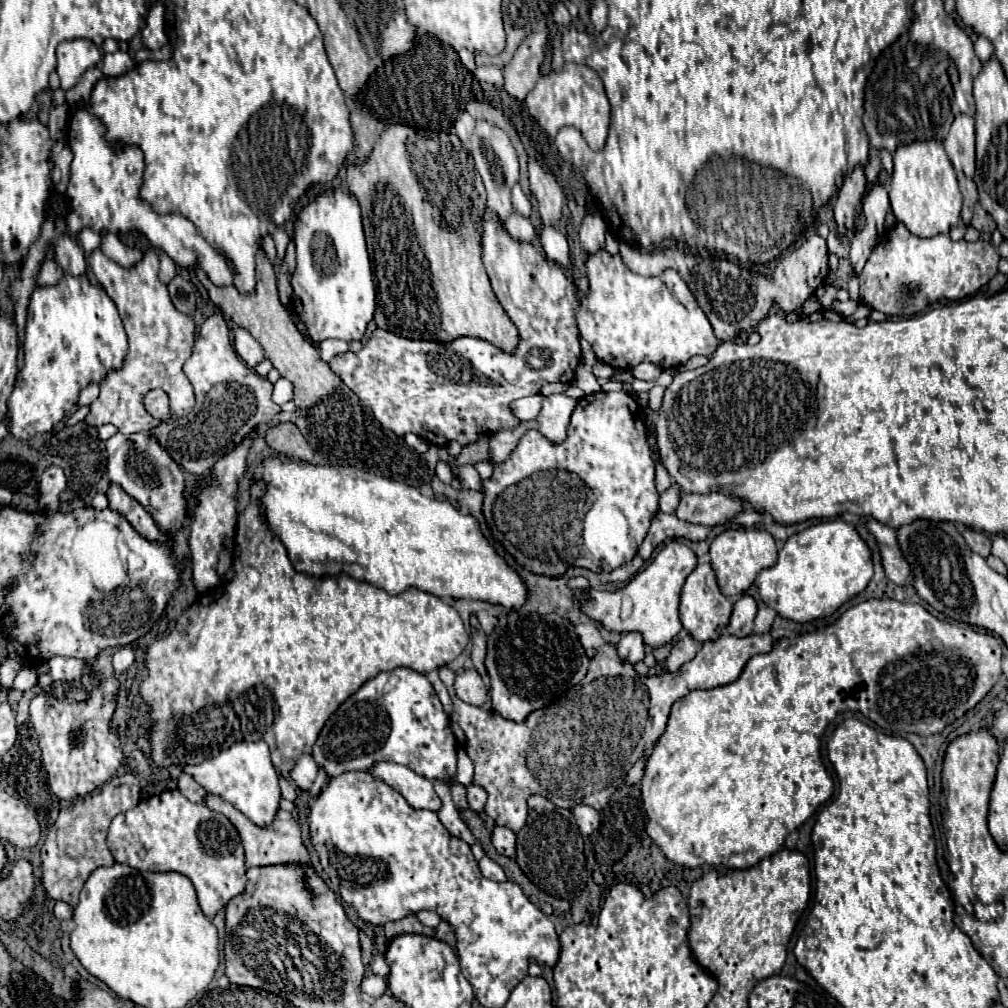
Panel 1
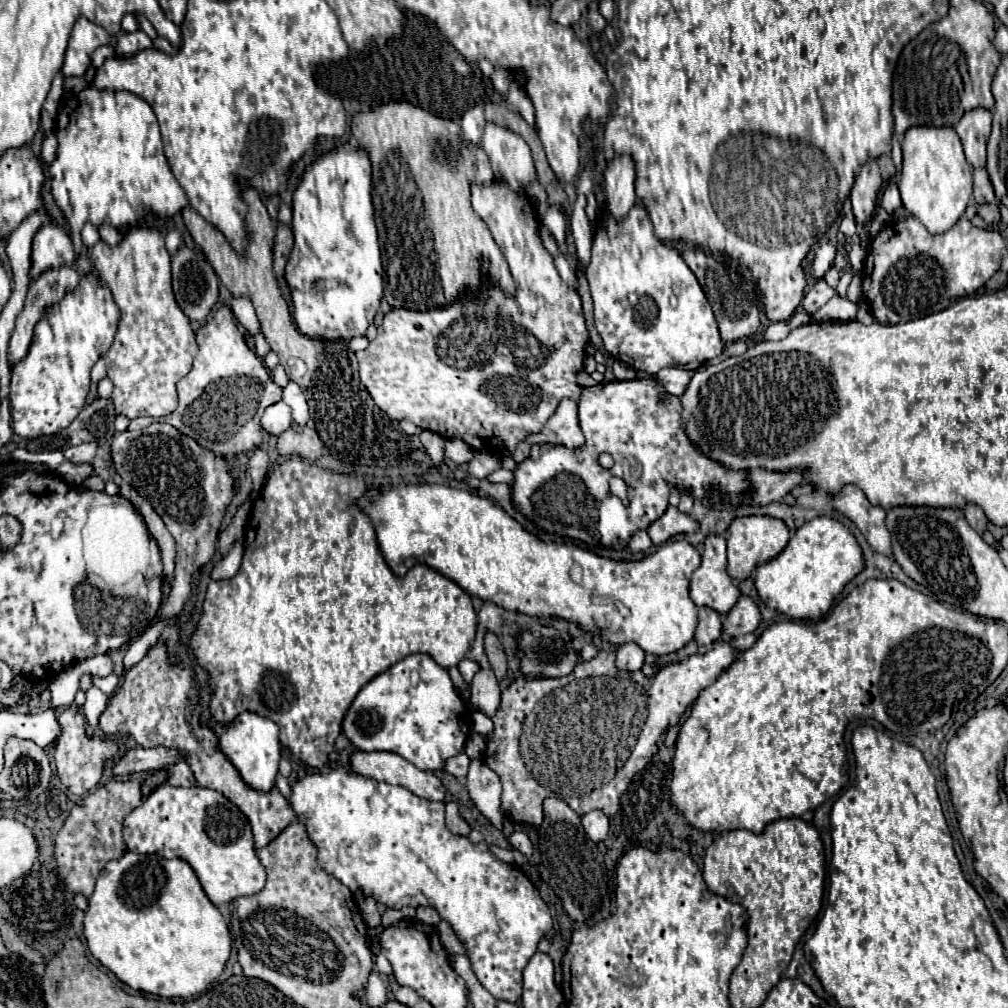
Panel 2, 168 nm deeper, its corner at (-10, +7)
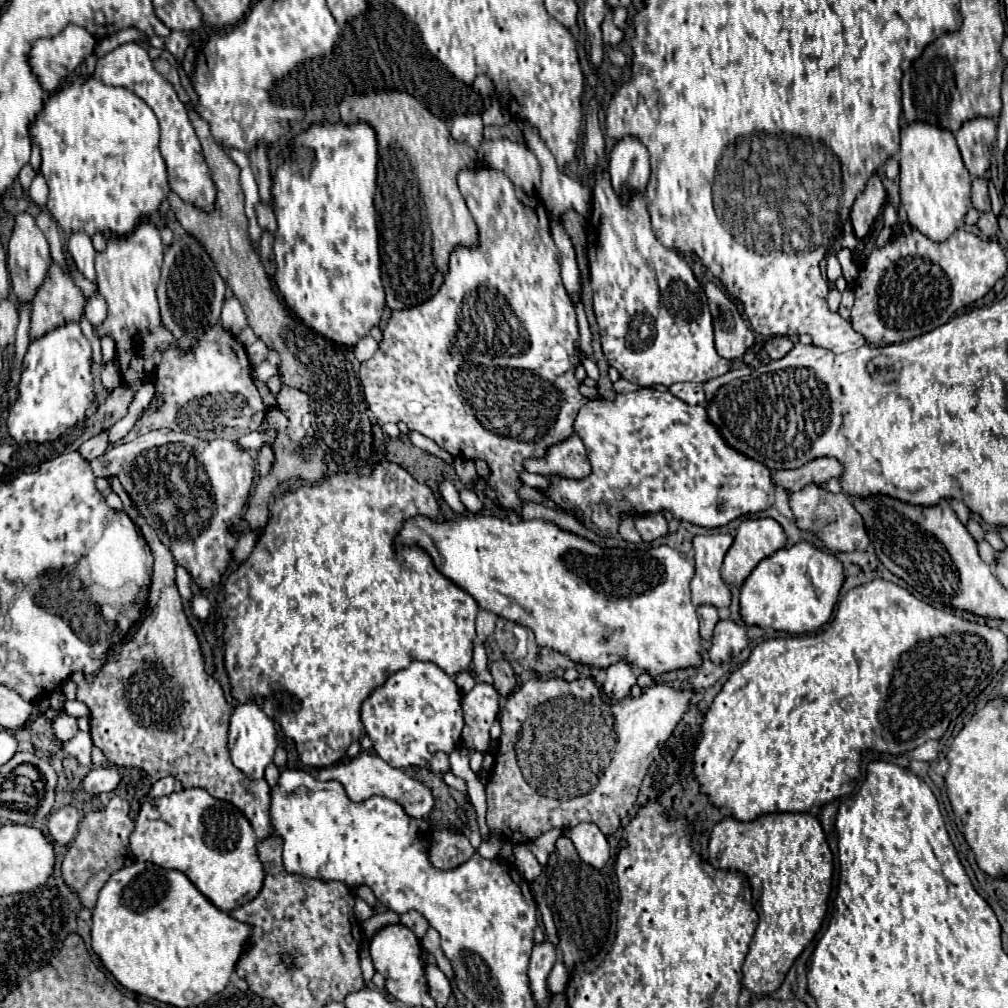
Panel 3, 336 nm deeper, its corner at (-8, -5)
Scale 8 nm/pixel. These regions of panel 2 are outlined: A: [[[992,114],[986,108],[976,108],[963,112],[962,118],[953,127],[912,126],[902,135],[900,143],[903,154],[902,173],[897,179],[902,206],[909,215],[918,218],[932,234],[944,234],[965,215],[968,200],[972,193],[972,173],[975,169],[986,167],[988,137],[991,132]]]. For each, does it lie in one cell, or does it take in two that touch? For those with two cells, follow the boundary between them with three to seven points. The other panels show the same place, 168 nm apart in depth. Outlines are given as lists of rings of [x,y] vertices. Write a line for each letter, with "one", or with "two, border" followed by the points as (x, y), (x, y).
A: two, border (953, 127), (952, 129), (960, 140), (965, 160), (974, 169)

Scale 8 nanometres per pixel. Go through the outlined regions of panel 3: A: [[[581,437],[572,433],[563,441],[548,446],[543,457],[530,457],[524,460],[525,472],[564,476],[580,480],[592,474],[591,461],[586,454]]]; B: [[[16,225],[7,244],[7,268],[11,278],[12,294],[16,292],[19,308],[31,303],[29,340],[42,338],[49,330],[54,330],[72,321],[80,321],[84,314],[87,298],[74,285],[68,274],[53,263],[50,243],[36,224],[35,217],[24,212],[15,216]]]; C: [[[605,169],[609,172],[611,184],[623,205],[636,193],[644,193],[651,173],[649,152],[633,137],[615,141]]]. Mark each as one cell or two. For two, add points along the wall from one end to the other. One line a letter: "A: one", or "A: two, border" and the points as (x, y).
A: one
B: two, border (53, 263), (48, 267), (47, 274), (35, 291), (31, 302)
C: one

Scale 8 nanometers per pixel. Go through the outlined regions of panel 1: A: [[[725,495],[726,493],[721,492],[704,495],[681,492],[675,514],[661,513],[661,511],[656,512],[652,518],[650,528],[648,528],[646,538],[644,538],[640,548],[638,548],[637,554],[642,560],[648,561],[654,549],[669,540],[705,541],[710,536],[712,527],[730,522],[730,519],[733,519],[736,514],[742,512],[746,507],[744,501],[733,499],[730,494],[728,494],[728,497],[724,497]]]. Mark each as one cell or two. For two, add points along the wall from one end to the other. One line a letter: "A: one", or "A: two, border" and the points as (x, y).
A: two, border (674, 514), (687, 522), (704, 524), (711, 527)

